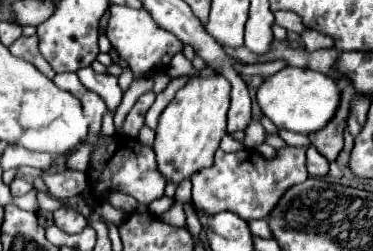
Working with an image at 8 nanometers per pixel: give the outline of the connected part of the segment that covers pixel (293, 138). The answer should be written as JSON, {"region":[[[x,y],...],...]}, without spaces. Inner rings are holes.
{"region":[[[278,131],[278,135],[286,141],[286,145],[290,147],[304,147],[308,149],[310,147],[310,141],[306,135],[298,135],[298,133],[290,133],[290,131]]]}

